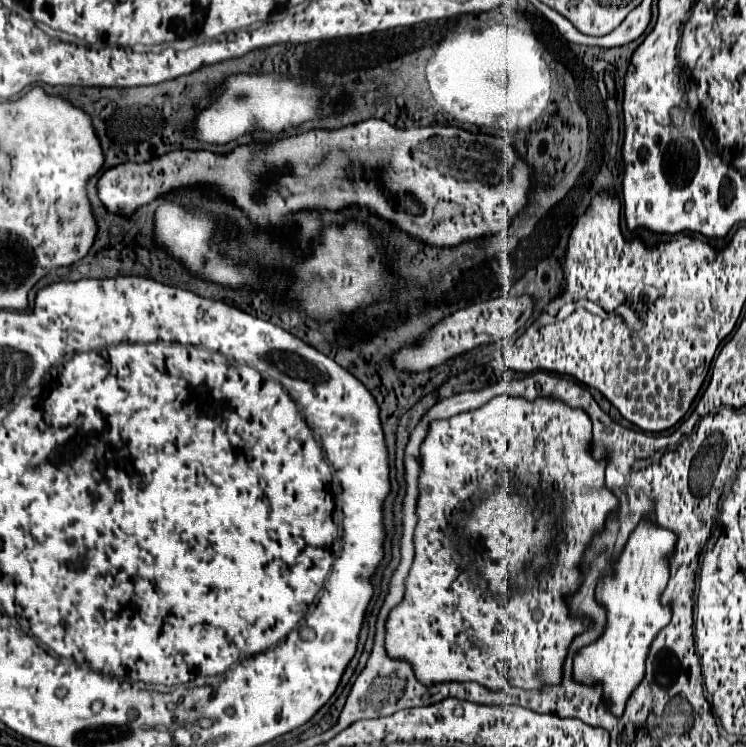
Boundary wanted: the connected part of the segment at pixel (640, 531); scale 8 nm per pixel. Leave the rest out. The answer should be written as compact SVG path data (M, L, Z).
M652 518L642 520L636 530L630 534L622 556L610 556L610 568L612 574L602 574L598 584L596 584L596 600L598 604L602 604L606 608L606 628L604 634L594 640L592 644L580 648L574 654L574 668L572 668L572 676L576 682L588 684L588 686L602 686L602 704L606 706L606 710L612 716L622 716L626 710L626 704L630 700L630 696L634 694L634 688L638 688L638 684L642 682L642 676L646 674L646 656L650 652L650 644L654 642L654 636L658 636L658 632L670 624L670 604L662 604L662 592L668 584L668 572L670 572L670 556L674 554L674 544L678 542L678 536L674 532L670 532L670 544L664 544L662 532L666 532L668 528L662 528L660 524L654 524Z

